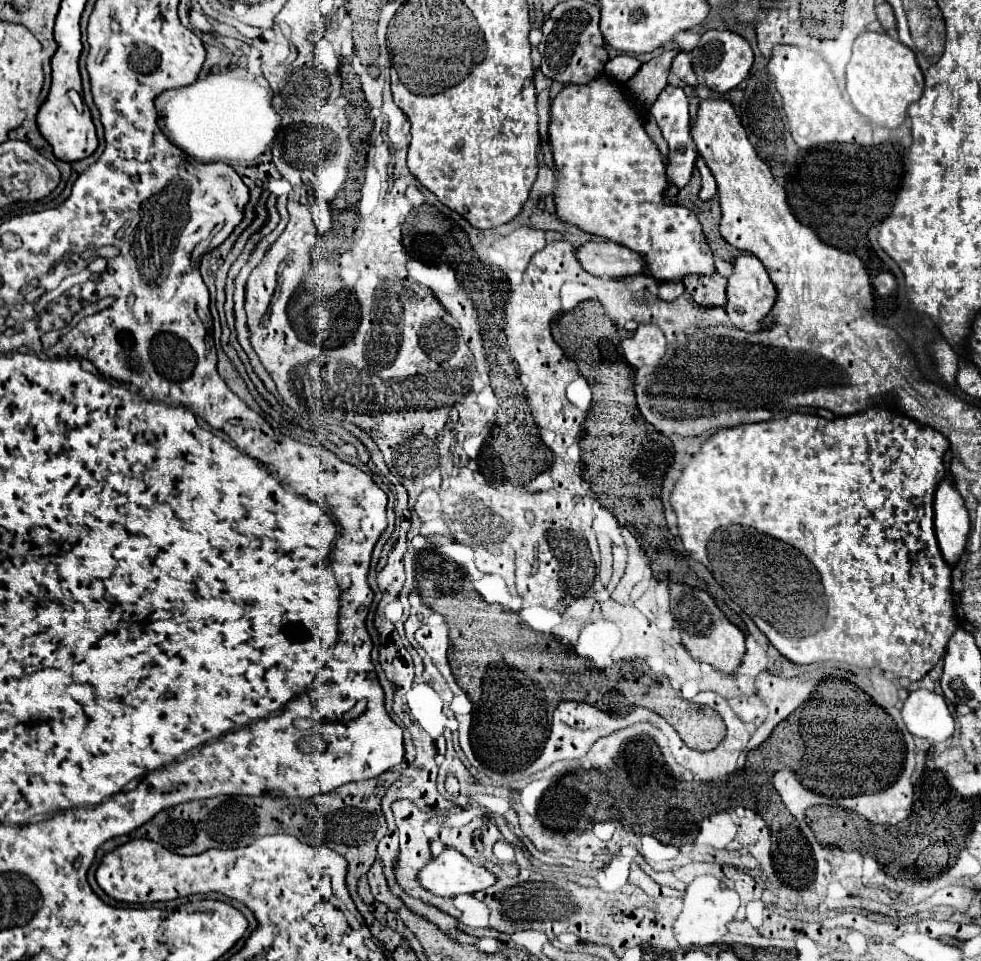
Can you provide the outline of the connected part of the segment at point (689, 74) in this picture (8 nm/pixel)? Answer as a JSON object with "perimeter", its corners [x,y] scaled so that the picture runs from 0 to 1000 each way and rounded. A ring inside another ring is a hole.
{"perimeter":[[[693,53],[693,55],[687,59],[687,63],[685,63],[685,76],[687,76],[693,84],[697,84],[697,86],[709,88],[709,77],[706,74],[702,55]]]}

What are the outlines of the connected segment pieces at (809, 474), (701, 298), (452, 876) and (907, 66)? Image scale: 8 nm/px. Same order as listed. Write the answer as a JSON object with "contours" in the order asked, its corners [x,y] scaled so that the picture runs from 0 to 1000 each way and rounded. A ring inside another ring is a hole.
{"contours":[[[[889,424],[881,430],[852,434],[850,438],[828,430],[807,430],[799,436],[787,436],[779,440],[752,442],[736,446],[726,453],[724,459],[707,473],[699,484],[685,511],[685,528],[691,538],[691,550],[699,573],[714,586],[718,586],[728,602],[740,613],[748,627],[758,632],[773,655],[783,667],[807,690],[824,692],[832,688],[858,688],[873,694],[897,694],[913,704],[928,709],[940,707],[960,684],[966,665],[975,657],[972,630],[970,630],[970,592],[962,586],[954,555],[952,555],[952,509],[963,496],[962,471],[967,466],[964,455],[946,442],[938,442],[917,430],[903,424]]],[[[728,284],[724,288],[701,286],[695,290],[699,303],[716,319],[738,319],[740,313],[740,288]]],[[[455,883],[442,892],[428,908],[428,921],[449,933],[465,933],[469,929],[487,929],[506,919],[506,911],[495,902],[479,896],[465,883]]],[[[881,32],[873,39],[869,61],[862,70],[862,97],[877,120],[887,128],[913,134],[924,124],[924,116],[942,97],[942,80],[930,51],[911,43],[903,34]],[[899,74],[899,76],[893,76]]]]}

